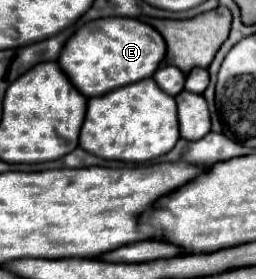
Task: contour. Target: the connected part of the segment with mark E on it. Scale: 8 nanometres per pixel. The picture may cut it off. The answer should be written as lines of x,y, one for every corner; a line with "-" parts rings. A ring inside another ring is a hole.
99,18
79,28
65,44
59,64
69,80
87,98
103,96
125,84
151,78
165,56
165,40
145,22
135,18

